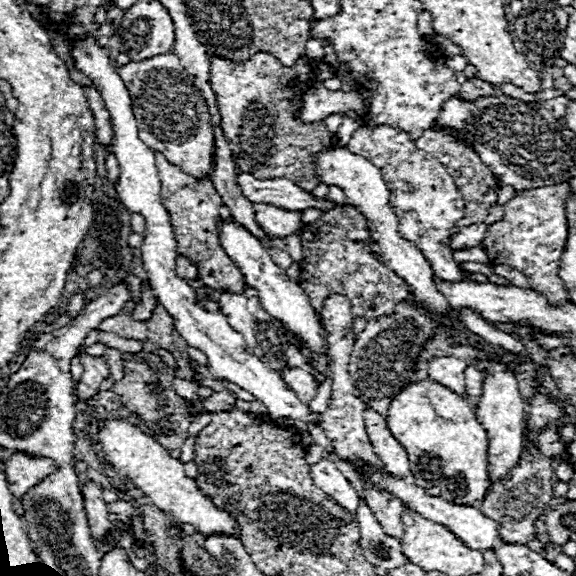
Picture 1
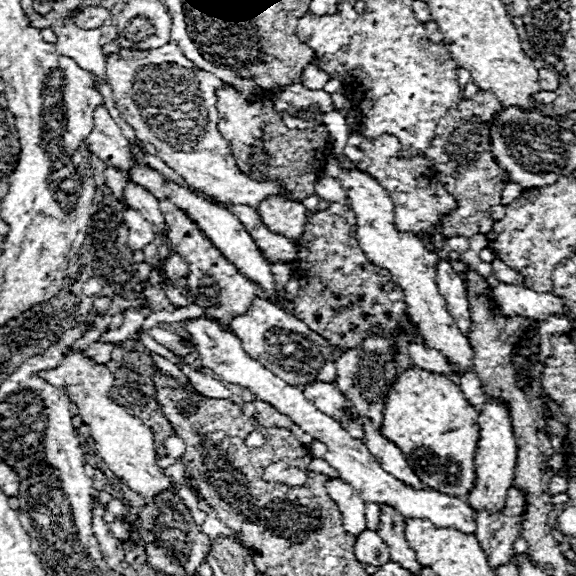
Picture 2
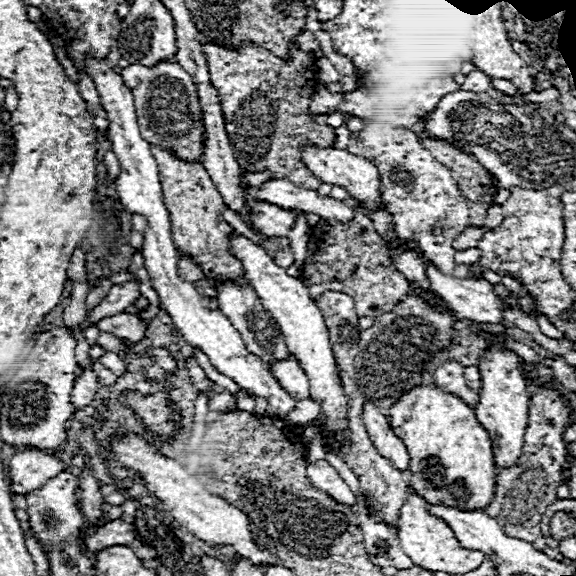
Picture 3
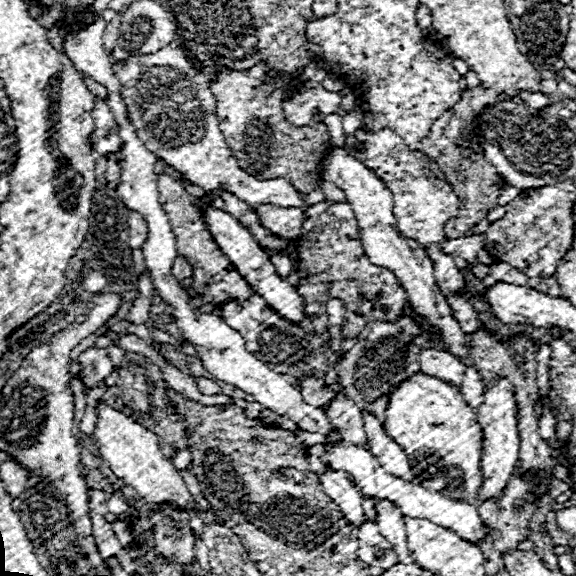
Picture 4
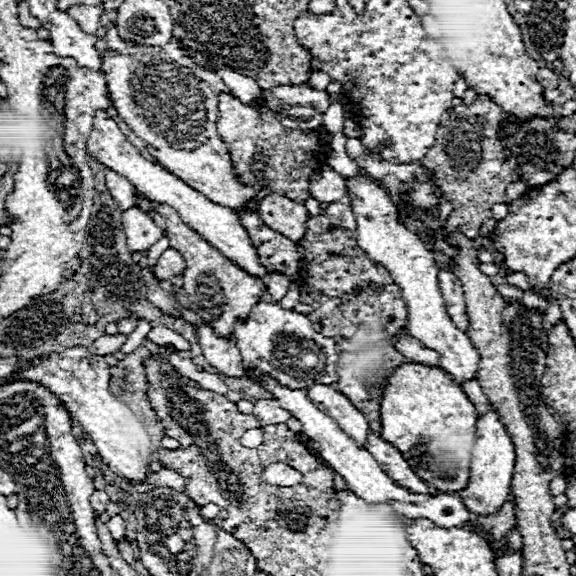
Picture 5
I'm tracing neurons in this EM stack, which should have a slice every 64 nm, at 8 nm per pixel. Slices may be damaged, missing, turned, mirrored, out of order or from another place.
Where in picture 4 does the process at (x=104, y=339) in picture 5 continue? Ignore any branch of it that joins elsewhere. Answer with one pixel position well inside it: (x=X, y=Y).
(x=96, y=362)

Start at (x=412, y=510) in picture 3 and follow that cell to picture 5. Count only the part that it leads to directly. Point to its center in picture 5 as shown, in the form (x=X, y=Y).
(x=461, y=558)

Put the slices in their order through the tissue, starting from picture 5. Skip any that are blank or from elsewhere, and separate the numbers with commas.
5, 2, 4, 1, 3

